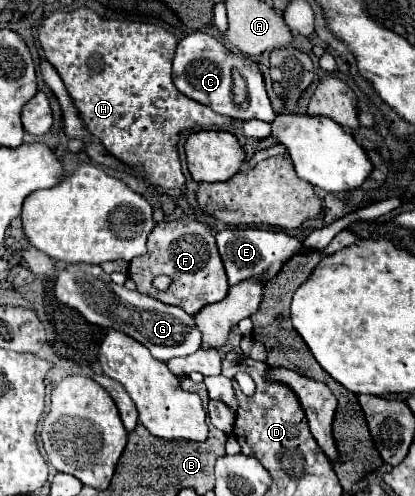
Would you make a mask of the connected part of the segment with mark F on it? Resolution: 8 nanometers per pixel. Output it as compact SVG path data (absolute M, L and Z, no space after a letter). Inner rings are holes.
M190 219L156 223L148 235L148 253L130 261L128 277L134 279L138 291L148 293L162 303L182 307L188 315L198 313L210 303L218 303L226 297L230 287L210 225ZM158 275L168 275L172 279L166 291L158 291L154 287L154 279Z

